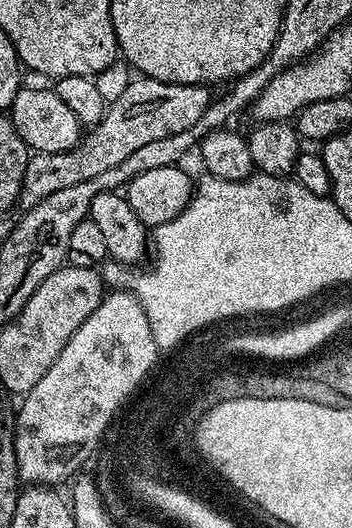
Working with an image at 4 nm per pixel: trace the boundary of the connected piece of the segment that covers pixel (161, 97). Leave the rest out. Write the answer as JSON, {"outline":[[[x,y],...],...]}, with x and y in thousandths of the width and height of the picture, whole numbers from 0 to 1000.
{"outline":[[[415,144],[375,146],[355,174],[307,199],[290,227],[256,241],[207,282],[159,292],[91,290],[80,297],[51,388],[65,394],[102,390],[148,364],[287,333],[287,326],[344,311],[344,303],[378,295],[389,280],[435,265],[557,244],[599,201],[599,170],[597,161],[497,159]]]}

